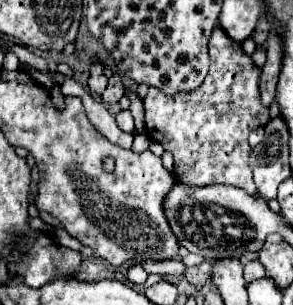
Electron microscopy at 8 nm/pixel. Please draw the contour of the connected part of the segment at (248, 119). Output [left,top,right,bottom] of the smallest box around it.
[144,28,270,196]

